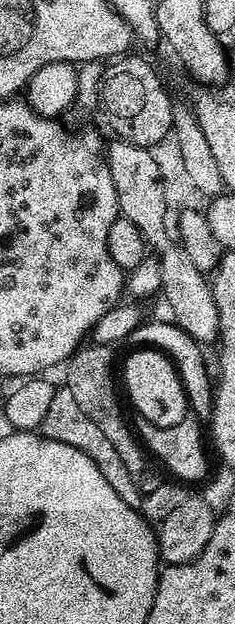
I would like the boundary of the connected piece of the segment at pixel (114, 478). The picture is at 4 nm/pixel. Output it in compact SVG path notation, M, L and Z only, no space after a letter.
M64 386L55 387L52 403L48 414L44 414L40 432L41 435L52 438L56 442L76 446L76 450L88 454L88 458L92 458L92 462L96 462L100 474L104 474L104 478L108 478L108 486L112 486L112 490L116 490L116 494L120 494L120 498L124 498L124 502L128 502L128 506L141 509L143 493L138 492L139 481L130 473L128 466L124 466L120 453L116 451L116 446L112 446L112 441L104 434L104 430L100 430L100 426L96 426L96 422L92 422L92 418L88 418L88 414L84 414L84 409L76 403L76 397L72 394L72 390L68 390Z

